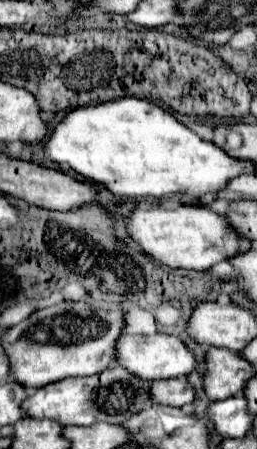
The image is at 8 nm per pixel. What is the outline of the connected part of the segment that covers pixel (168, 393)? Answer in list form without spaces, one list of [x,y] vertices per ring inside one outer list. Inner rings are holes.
[[[186,377],[166,379],[166,381],[150,381],[150,393],[154,393],[154,401],[170,407],[184,407],[190,405],[196,397],[194,387],[188,383]]]

